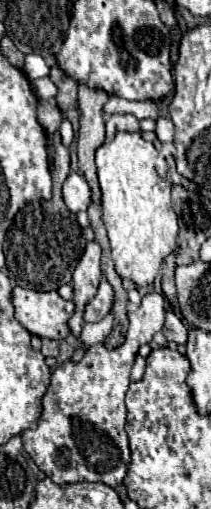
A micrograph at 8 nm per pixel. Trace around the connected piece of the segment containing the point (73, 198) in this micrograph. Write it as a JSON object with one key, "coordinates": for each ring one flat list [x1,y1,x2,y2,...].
{"coordinates":[[70,173,64,183,64,203,72,213,86,211,90,205,90,187,80,173]]}

